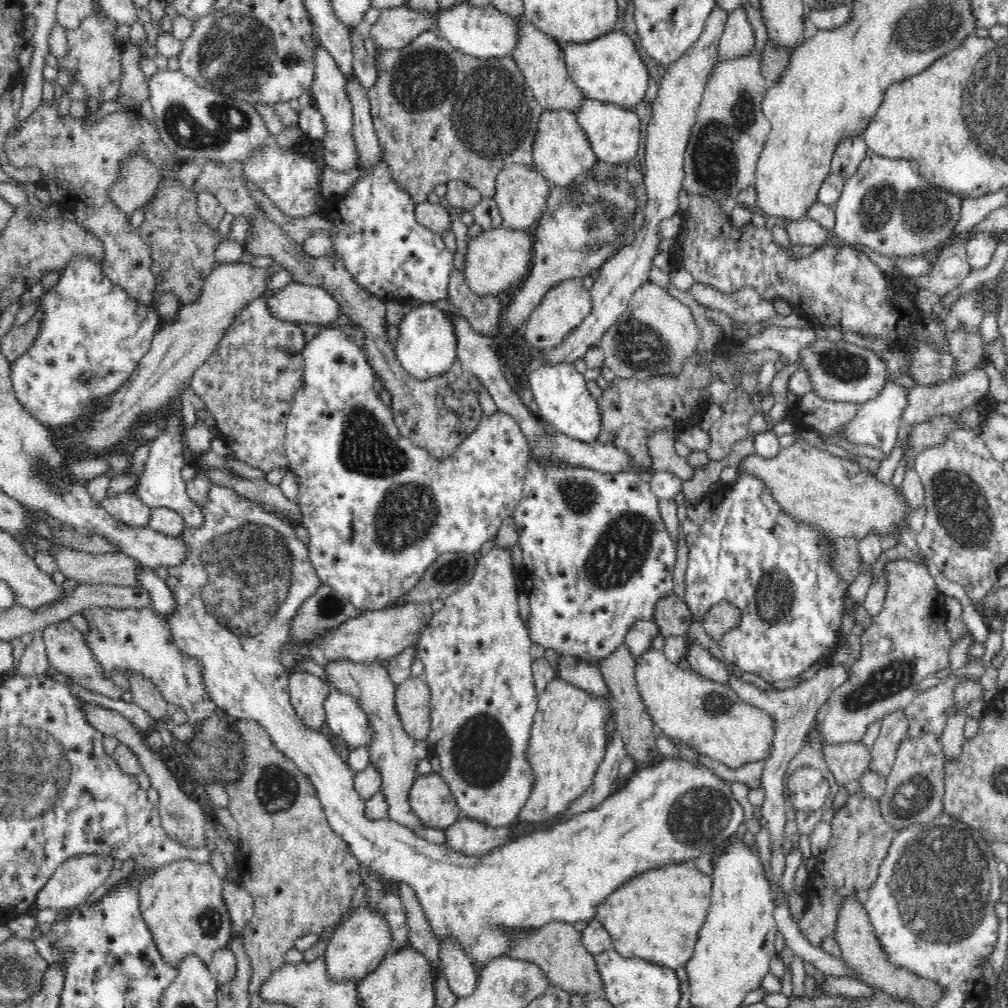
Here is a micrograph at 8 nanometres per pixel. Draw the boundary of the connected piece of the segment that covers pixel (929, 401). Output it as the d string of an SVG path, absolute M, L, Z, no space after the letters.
M984 366L967 370L959 377L947 383L940 383L934 387L915 384L907 390L907 403L902 413L902 420L910 425L914 425L917 423L925 423L936 416L955 416L956 413L960 414L964 408L980 402L988 392L988 388L988 375L984 371Z

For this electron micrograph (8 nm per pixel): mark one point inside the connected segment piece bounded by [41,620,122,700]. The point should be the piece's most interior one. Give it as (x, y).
(66, 651)

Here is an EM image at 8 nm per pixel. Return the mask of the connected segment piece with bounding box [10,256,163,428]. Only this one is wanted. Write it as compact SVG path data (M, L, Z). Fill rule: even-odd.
M76 256L68 261L64 268L60 270L61 275L58 284L51 288L47 293L41 296L39 310L43 312L41 316L41 325L38 338L28 347L28 350L11 363L11 381L14 387L16 398L20 404L34 418L38 418L46 428L48 426L64 426L65 423L71 425L76 422L76 418L84 418L84 414L88 414L88 410L96 410L96 402L100 402L100 398L109 398L130 378L133 370L136 370L140 359L146 354L151 346L154 334L159 330L159 325L163 323L162 318L153 306L137 304L136 300L103 273L102 267L95 264L93 260L85 258L85 256Z

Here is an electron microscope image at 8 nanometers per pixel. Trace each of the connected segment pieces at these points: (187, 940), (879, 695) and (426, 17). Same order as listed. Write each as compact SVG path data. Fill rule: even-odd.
M194 859L172 861L145 876L140 910L164 962L177 968L188 954L195 954L208 966L213 954L228 945L232 926L222 890L222 879L211 865Z
M892 560L885 565L886 596L882 610L874 616L874 622L862 632L861 651L858 660L849 663L848 679L831 692L828 700L818 709L815 728L823 744L844 744L862 740L872 722L908 706L916 696L918 684L932 672L949 666L948 651L952 644L945 622L945 595L938 590L934 578L925 566L912 560Z
M406 5L380 10L378 22L370 28L375 46L399 50L411 45L424 33L439 32L439 14L415 10Z

